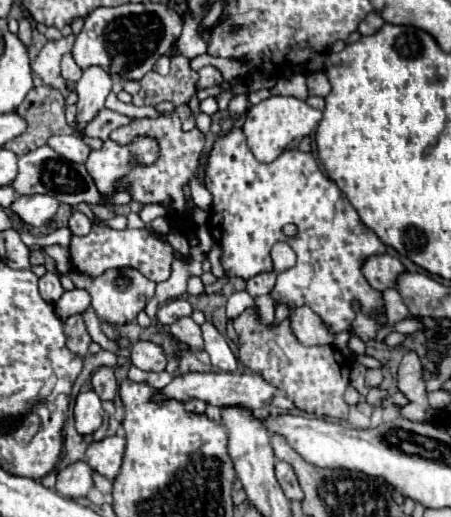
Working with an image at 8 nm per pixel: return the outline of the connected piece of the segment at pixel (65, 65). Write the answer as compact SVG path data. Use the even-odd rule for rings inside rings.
M70 53L64 55L62 57L62 77L66 79L66 83L72 83L74 85L80 79L80 75L82 75L82 69L74 63L72 55Z

